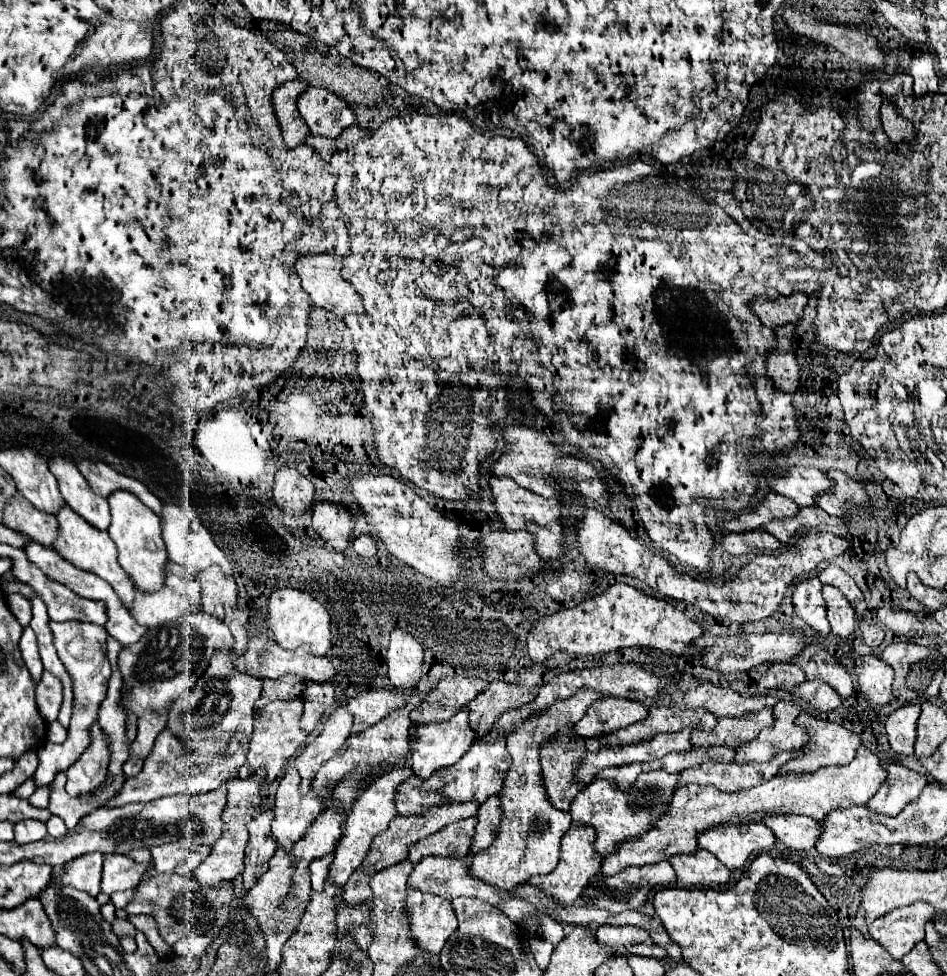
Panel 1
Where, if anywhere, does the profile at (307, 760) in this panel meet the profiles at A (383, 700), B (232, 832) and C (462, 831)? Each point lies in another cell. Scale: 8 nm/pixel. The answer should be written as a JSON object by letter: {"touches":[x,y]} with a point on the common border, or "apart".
{"A":{"touches":[351,715]},"B":"apart","C":"apart"}

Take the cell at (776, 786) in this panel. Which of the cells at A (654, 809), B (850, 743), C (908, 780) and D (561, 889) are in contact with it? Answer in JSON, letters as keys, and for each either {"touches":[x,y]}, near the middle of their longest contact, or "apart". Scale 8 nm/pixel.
{"A":{"touches":[648,827]},"B":{"touches":[824,765]},"C":{"touches":[881,784]},"D":{"touches":[600,866]}}

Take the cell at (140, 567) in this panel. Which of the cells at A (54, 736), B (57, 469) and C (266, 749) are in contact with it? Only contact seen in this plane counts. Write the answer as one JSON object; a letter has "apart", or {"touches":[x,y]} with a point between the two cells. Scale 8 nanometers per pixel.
{"A":"apart","B":{"touches":[109,513]},"C":"apart"}

